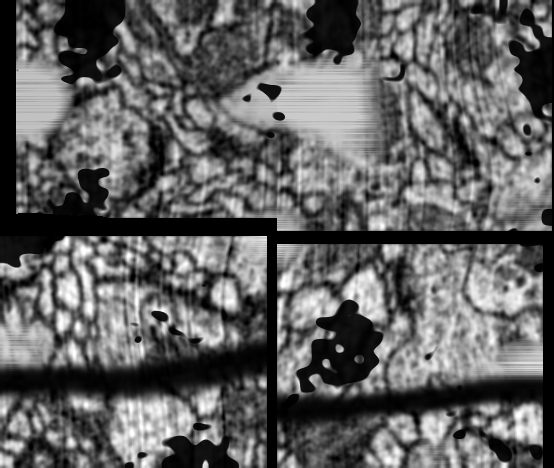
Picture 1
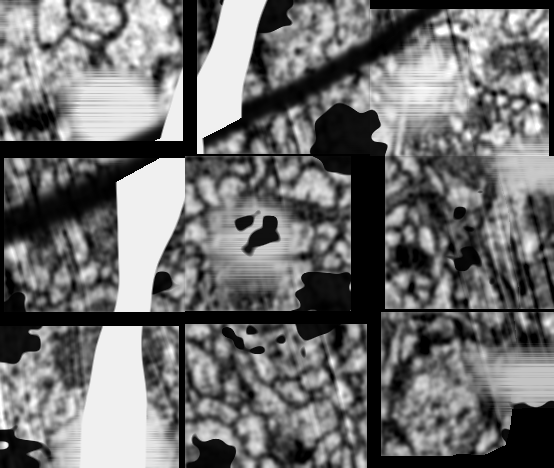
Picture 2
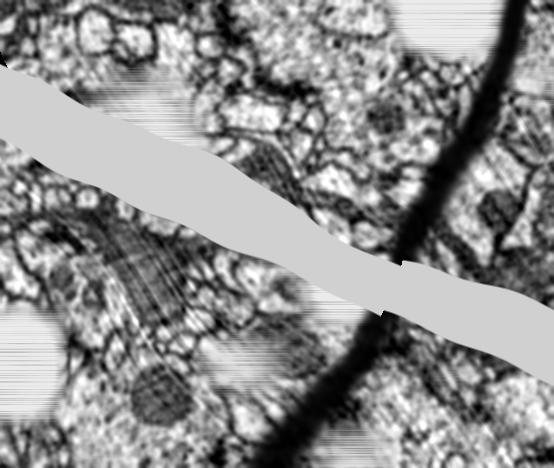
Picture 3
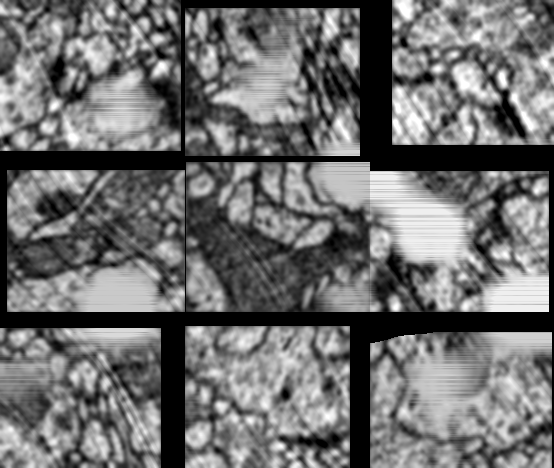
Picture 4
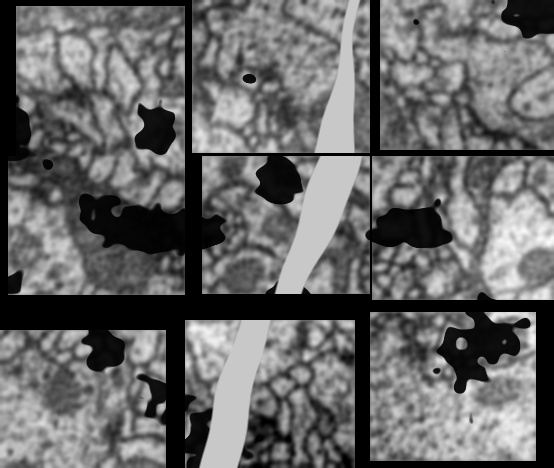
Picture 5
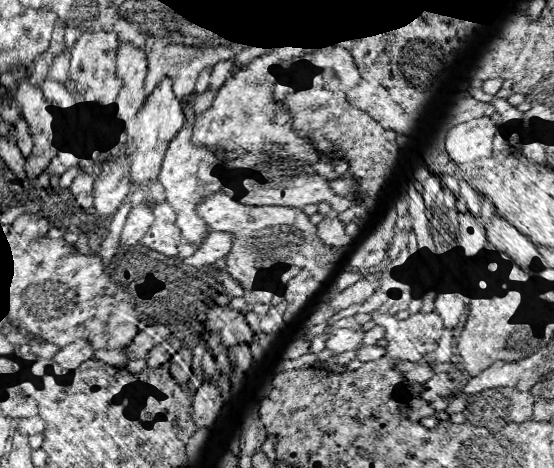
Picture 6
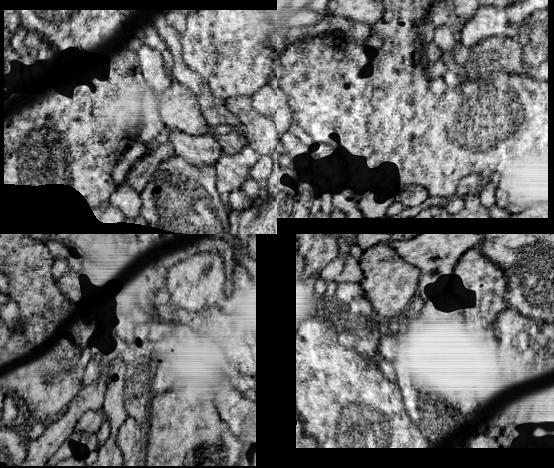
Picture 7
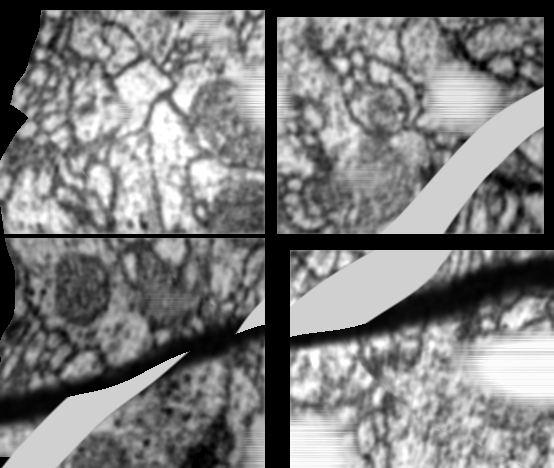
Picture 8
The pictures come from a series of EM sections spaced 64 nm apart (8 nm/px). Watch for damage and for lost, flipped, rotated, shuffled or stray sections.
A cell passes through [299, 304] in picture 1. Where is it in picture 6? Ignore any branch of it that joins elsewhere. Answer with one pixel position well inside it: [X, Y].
[148, 139]

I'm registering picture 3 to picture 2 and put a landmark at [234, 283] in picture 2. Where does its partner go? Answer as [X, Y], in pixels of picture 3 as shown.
[267, 342]

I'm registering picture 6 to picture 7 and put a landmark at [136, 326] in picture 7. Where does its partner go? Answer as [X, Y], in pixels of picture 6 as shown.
[427, 182]

